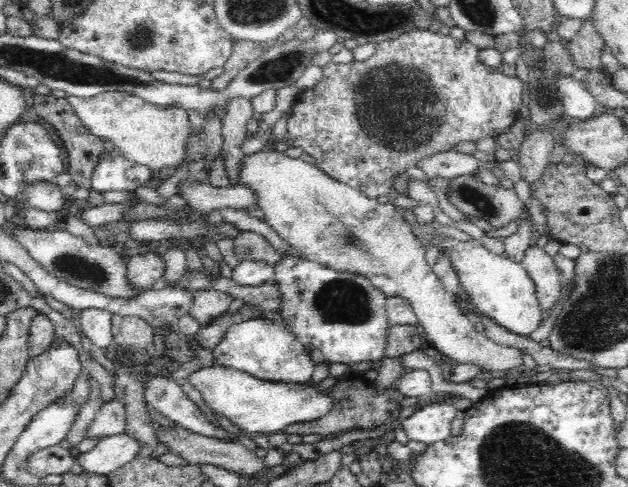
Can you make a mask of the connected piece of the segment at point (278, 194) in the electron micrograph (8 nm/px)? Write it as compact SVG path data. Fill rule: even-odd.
M276 149L245 155L238 183L254 192L266 223L290 247L300 251L304 260L338 273L354 273L372 283L384 297L409 301L422 335L451 364L468 362L484 366L484 371L508 371L524 363L522 350L494 343L460 312L425 260L426 250L391 202L382 204L366 197L329 177L314 163L288 157Z

